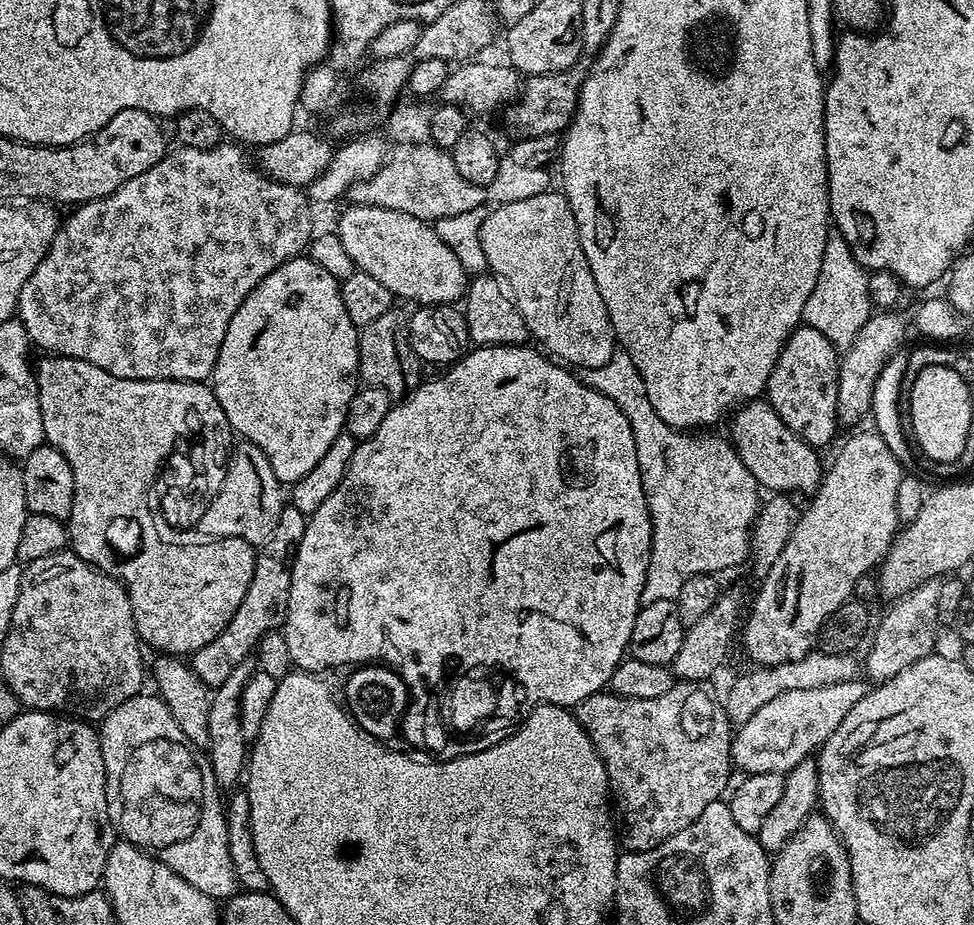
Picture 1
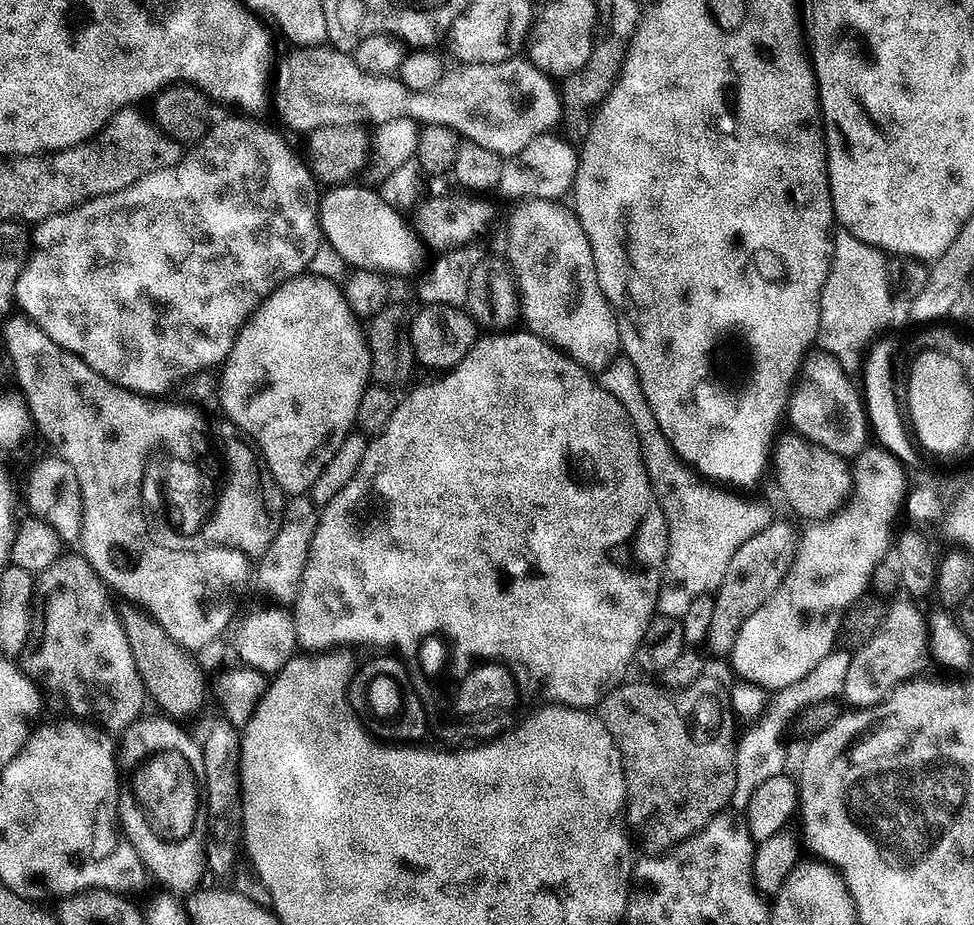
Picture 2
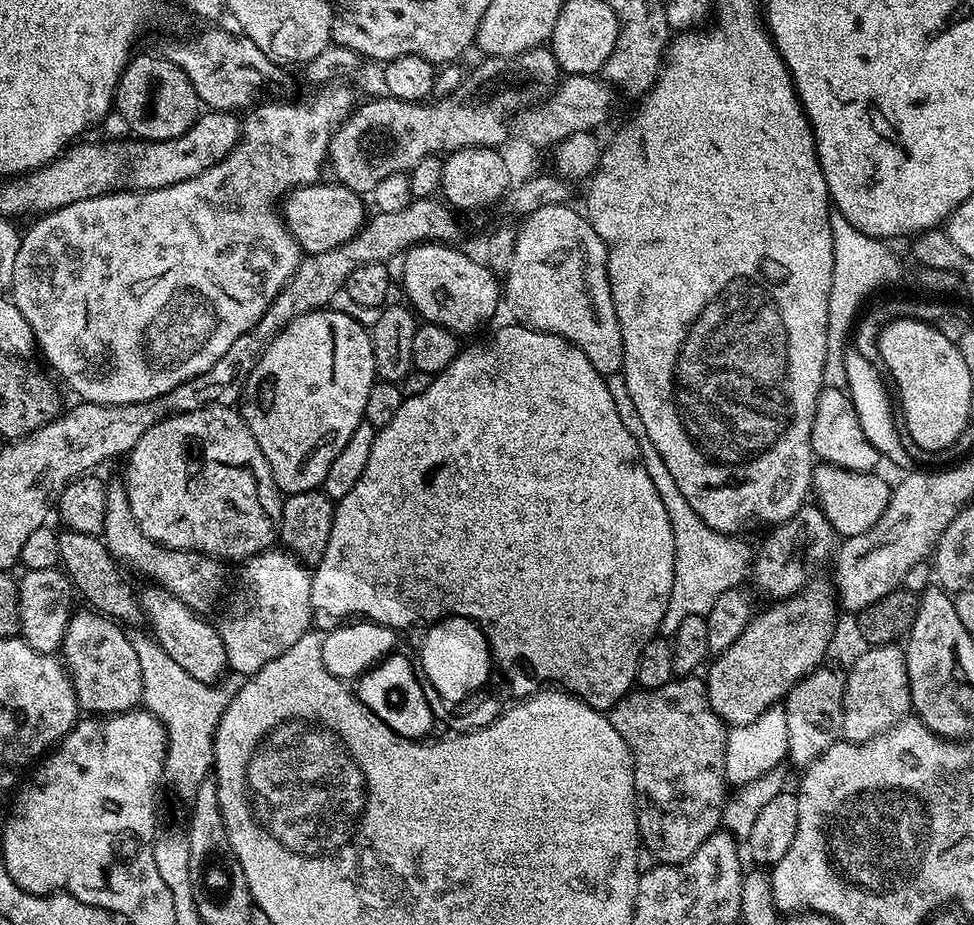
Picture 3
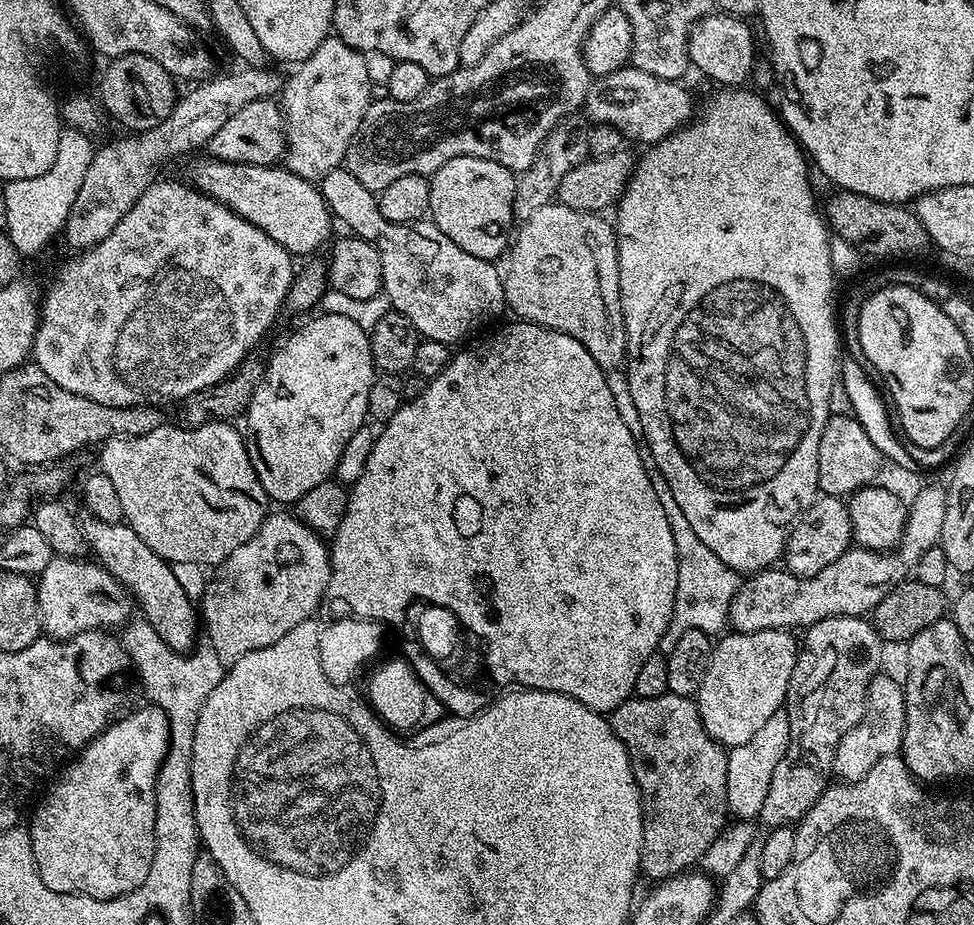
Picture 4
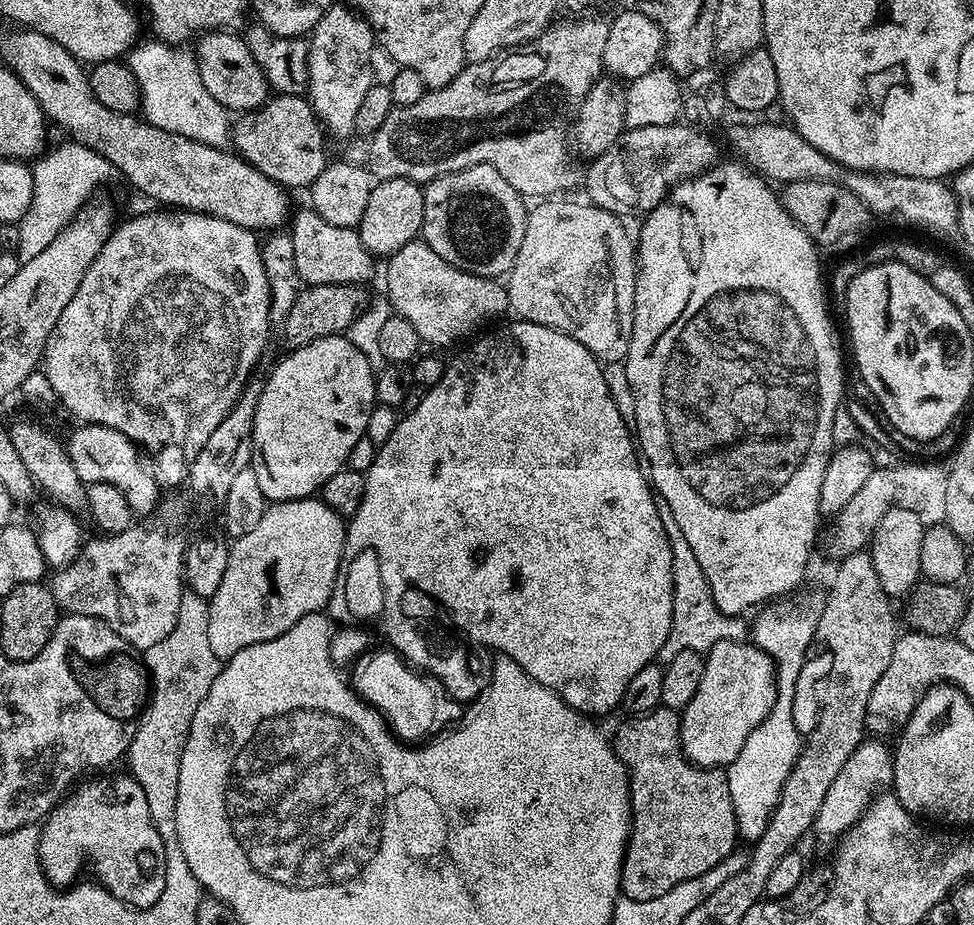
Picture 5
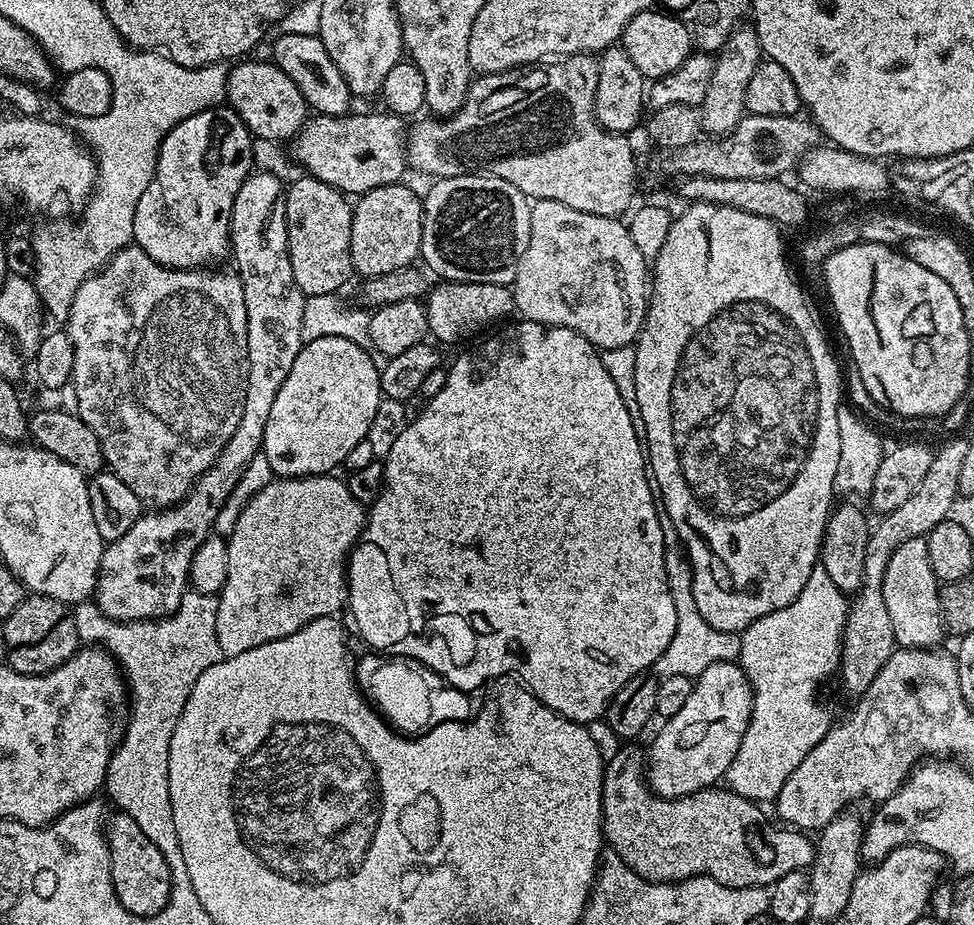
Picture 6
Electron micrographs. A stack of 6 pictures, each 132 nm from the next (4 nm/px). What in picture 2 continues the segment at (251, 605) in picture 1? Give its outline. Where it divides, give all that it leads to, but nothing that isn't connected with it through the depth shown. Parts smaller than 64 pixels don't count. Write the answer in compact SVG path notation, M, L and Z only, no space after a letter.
M296 494L285 499L282 526L278 526L278 534L274 534L274 542L270 542L266 554L258 557L254 564L254 584L272 599L269 601L295 601L297 587L302 582L302 570L307 568L306 558L319 517L320 513L317 505L312 503L311 495Z

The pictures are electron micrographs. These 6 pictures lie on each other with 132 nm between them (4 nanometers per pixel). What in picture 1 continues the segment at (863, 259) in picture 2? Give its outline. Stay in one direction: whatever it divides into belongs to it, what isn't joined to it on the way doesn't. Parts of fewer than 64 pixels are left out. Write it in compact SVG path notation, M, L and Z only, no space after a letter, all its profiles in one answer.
M835 230L826 238L826 254L822 254L822 270L810 298L806 298L803 323L826 334L826 338L838 350L849 348L858 336L858 330L874 315L874 305L868 289L869 273L852 256L846 238Z

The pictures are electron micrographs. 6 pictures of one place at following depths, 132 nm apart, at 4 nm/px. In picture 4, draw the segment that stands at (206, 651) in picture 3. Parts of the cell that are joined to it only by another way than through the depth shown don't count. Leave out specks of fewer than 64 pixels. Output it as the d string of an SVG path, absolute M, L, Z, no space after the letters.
M87 510L81 511L78 516L80 529L84 535L84 542L89 553L93 552L95 559L104 567L115 580L121 584L132 597L133 601L142 611L143 619L176 652L187 653L197 643L196 628L198 632L198 608L197 605L182 590L176 577L176 569L163 560L134 530L123 522L111 524L102 522Z

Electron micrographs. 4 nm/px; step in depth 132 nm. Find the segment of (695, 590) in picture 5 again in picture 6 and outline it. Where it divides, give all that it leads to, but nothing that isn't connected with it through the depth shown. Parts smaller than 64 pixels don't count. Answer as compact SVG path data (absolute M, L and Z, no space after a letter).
M657 503L658 526L662 526L664 539L664 565L666 578L670 586L670 594L674 598L674 610L678 614L678 626L674 630L674 638L670 638L670 646L662 650L656 660L654 672L657 677L670 674L682 674L693 678L702 674L706 666L714 666L714 662L736 662L740 659L740 637L734 632L719 632L698 614L698 606L694 606L692 593L692 566L678 538L678 530L674 530L674 522L670 522L670 514L666 506Z

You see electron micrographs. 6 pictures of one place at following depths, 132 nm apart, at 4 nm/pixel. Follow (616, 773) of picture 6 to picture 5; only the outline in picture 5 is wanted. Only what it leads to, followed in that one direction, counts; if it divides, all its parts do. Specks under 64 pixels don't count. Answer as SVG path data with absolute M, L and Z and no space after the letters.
M661 706L652 712L632 714L627 718L629 720L617 730L616 740L614 736L616 755L628 767L628 793L632 796L632 827L628 834L628 849L624 852L624 875L620 881L620 890L629 900L653 900L662 898L662 894L674 890L674 886L678 886L690 878L698 878L698 874L706 874L706 870L718 866L718 862L726 859L731 852L737 851L736 815L730 798L727 771L719 768L700 768L685 758L680 745L680 712L677 709Z

